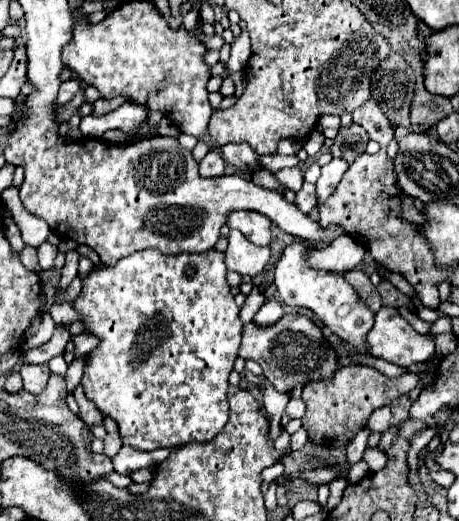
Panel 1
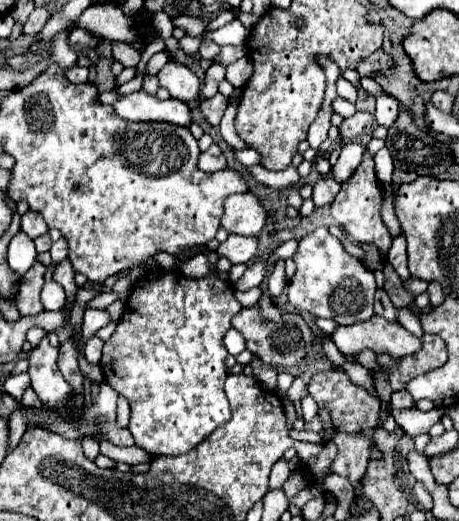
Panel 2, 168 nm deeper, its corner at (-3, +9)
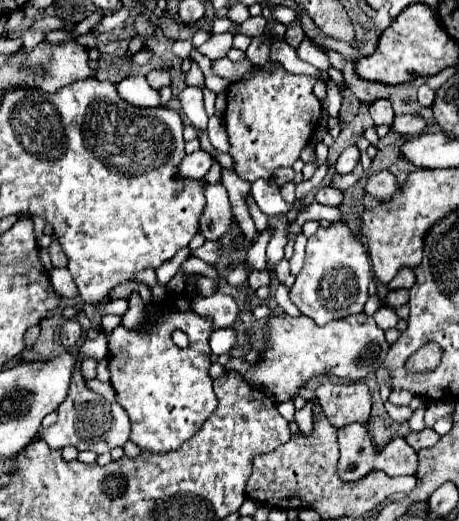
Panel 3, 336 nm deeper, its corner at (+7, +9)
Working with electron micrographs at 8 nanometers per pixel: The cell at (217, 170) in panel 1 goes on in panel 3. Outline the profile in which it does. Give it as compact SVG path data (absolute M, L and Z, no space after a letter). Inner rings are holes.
M200 149L182 159L178 173L182 177L190 177L190 179L204 179L204 175L212 167L212 163L214 163L214 159L204 149Z

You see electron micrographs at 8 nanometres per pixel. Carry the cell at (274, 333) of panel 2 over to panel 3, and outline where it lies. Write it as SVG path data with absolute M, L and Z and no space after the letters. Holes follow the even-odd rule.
M220 291L210 297L198 295L196 299L192 299L192 309L200 311L200 315L212 315L214 329L230 327L238 317L238 305L236 305L234 297L224 295Z

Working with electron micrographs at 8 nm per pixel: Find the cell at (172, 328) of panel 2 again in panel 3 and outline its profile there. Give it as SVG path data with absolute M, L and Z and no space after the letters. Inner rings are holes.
M174 295L166 297L164 301L156 301L152 303L152 311L150 315L146 315L146 329L138 327L138 329L128 329L124 325L118 325L116 329L112 329L112 333L108 335L108 369L110 369L110 383L116 391L116 401L124 407L124 411L130 417L130 425L132 425L132 433L130 433L130 441L136 443L142 451L150 451L150 453L168 453L168 451L176 451L180 449L180 445L184 441L188 441L190 437L194 437L204 421L216 411L218 407L218 397L212 391L212 377L208 373L210 369L210 333L214 331L212 327L212 319L194 313L192 309L186 311L178 311L174 309L174 303L184 297L184 295ZM180 329L188 335L190 345L186 349L180 349L172 343L172 331Z

